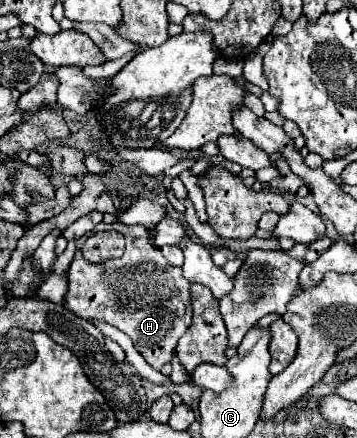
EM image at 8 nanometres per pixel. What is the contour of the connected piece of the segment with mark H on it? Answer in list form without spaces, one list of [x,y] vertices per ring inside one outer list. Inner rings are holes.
[[[119,222],[121,234],[127,240],[125,252],[119,258],[111,258],[93,264],[75,252],[75,258],[67,270],[69,290],[63,306],[85,320],[105,320],[107,324],[123,330],[139,350],[139,354],[155,368],[171,360],[177,340],[191,326],[189,282],[183,278],[181,268],[171,266],[159,248],[149,240],[145,226],[127,226]],[[155,266],[155,280],[153,280]]]

